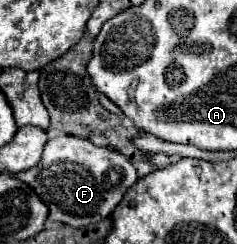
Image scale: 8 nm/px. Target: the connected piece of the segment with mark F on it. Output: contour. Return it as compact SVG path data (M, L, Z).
M76 135L50 139L38 169L28 169L16 175L42 197L50 209L50 219L72 227L86 227L106 219L122 201L128 187L136 183L136 169L126 155L110 147L96 147L92 141Z

